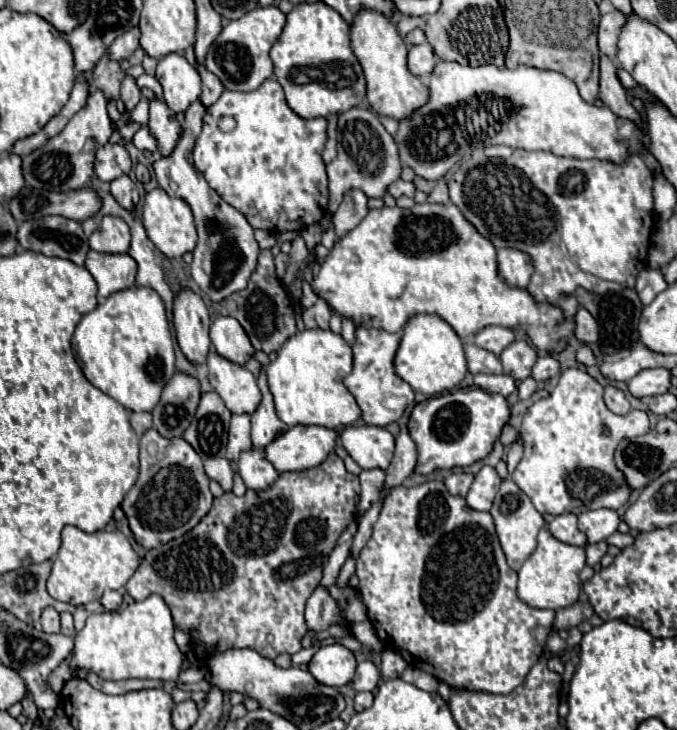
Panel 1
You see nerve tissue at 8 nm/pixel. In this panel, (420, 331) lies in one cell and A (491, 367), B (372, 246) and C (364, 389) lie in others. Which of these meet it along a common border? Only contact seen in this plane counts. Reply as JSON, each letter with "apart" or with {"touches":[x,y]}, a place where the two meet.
{"A":{"touches":[465,356]},"B":{"touches":[440,317]},"C":{"touches":[397,373]}}

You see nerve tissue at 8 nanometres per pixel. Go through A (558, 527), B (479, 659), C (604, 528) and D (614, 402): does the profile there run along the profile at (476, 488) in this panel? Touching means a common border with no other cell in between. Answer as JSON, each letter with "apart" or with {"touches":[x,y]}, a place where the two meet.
{"A":"apart","B":{"touches":[474,509]},"C":"apart","D":"apart"}

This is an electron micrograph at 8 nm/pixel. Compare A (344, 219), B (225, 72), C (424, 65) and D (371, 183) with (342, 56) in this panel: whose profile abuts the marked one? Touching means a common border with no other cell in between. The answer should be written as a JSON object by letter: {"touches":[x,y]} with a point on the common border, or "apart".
{"A":"apart","B":{"touches":[272,46]},"C":"apart","D":{"touches":[350,108]}}

